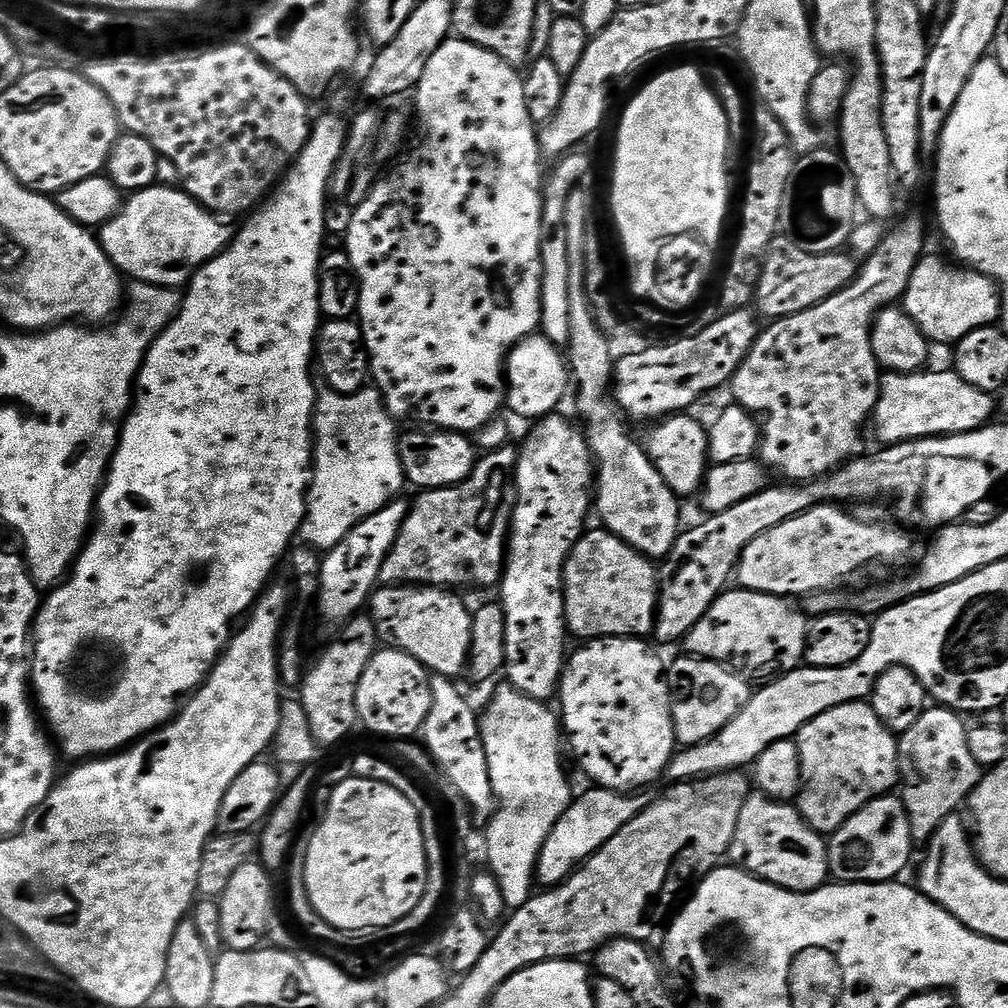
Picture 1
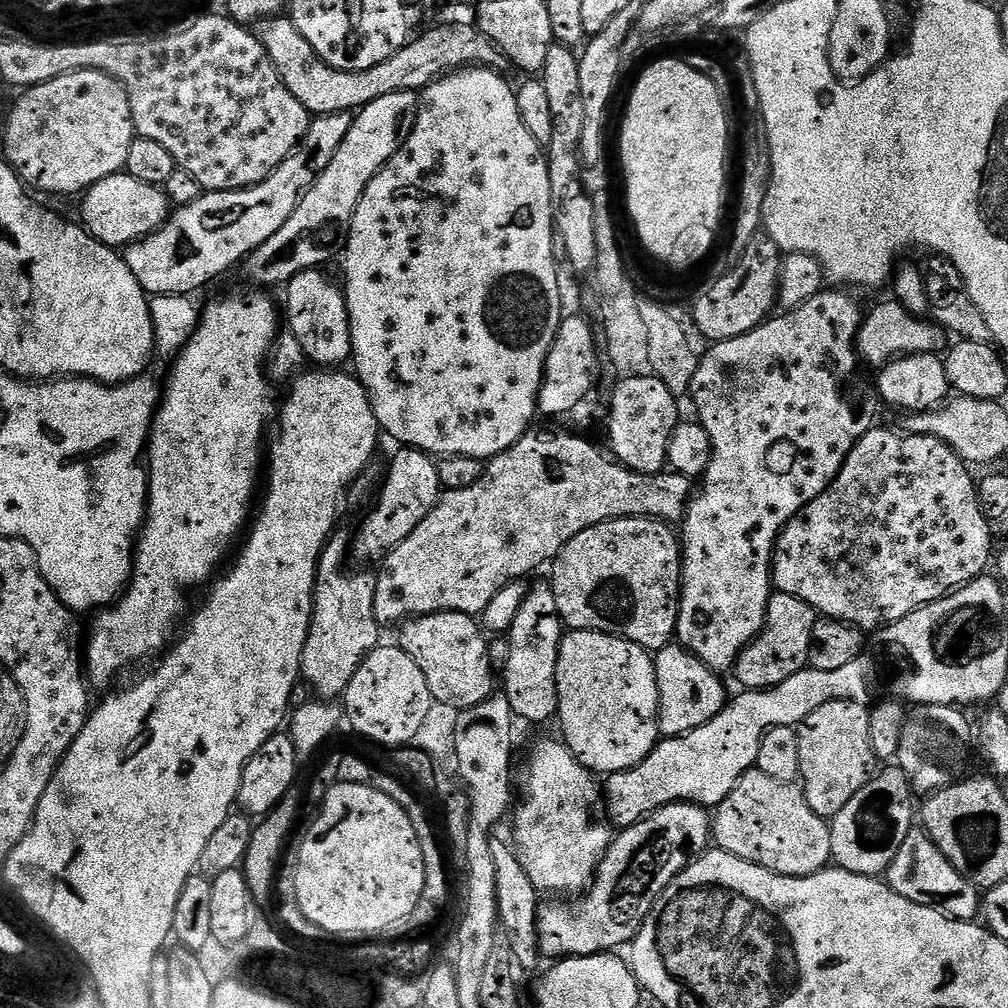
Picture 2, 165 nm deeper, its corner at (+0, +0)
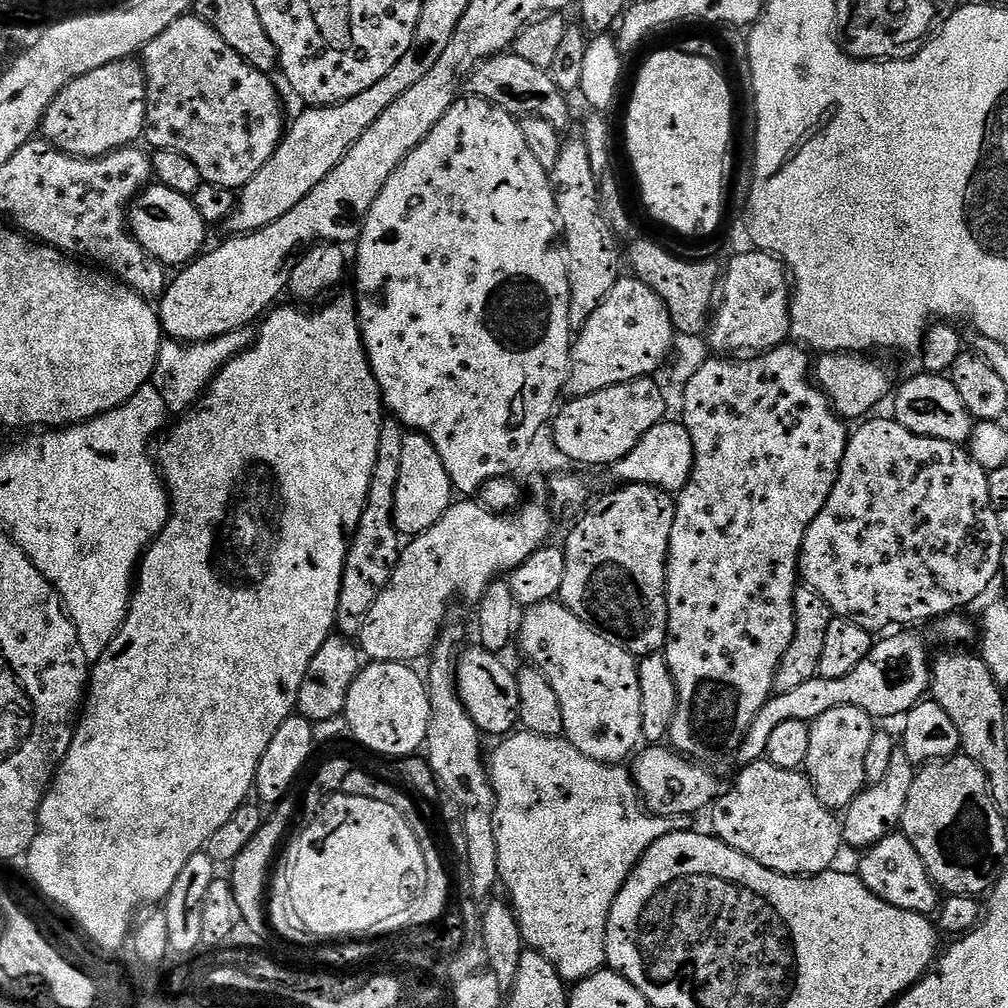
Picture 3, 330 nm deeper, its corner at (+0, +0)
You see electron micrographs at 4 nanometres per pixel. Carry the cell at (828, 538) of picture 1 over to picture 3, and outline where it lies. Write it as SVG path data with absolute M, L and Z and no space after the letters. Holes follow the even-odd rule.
M868 418L868 419L865 419L865 420L864 420L864 421L863 421L863 423L861 423L861 424L860 424L860 425L859 425L859 427L857 427L857 428L860 428L860 427L861 427L861 428L860 428L860 429L858 429L858 430L857 430L857 432L856 432L856 429L855 429L855 431L853 431L853 432L852 432L852 433L851 433L851 435L849 435L849 438L848 438L848 445L847 445L847 446L846 446L846 454L845 454L845 455L844 455L844 457L843 457L843 458L842 458L842 462L841 462L841 463L840 463L840 473L839 473L839 474L838 474L838 482L834 482L834 490L830 490L830 498L826 498L826 506L822 506L822 510L821 510L821 511L820 511L820 513L819 513L819 514L818 514L818 518L814 518L814 522L810 522L810 530L806 530L806 538L805 538L805 539L804 539L804 541L803 541L803 542L802 542L802 550L801 550L801 551L800 551L800 570L799 570L799 573L798 573L798 576L799 576L799 579L800 579L800 580L801 580L801 581L803 581L803 583L804 583L804 584L805 584L805 585L807 585L807 587L809 587L809 588L812 588L812 589L814 589L814 591L816 591L816 592L817 592L817 593L818 593L818 594L822 594L822 598L826 598L826 606L830 606L830 610L831 610L831 611L832 611L832 612L833 612L833 613L834 613L834 614L835 614L835 615L836 615L836 616L844 616L844 617L845 617L845 618L846 618L846 619L847 619L847 620L849 620L849 621L850 621L850 622L858 622L858 626L862 626L862 627L863 627L863 628L865 628L865 630L866 630L866 631L868 631L868 632L871 632L871 633L873 633L873 634L880 634L880 633L883 633L883 632L884 632L884 631L885 631L885 630L888 630L888 629L884 629L884 630L883 630L883 628L888 628L888 627L890 627L890 626L891 626L891 624L920 624L920 623L922 623L922 622L923 622L923 620L929 620L929 622L935 622L935 621L937 621L937 620L939 620L939 619L941 619L941 618L943 618L943 617L945 617L945 616L947 616L947 615L949 615L949 614L956 614L956 613L959 613L959 612L960 612L960 611L961 611L961 610L964 610L964 607L966 607L966 606L967 606L967 604L972 604L972 603L974 603L974 602L975 602L975 600L976 600L976 599L978 599L978 598L979 598L979 596L980 596L980 595L982 595L982 594L983 594L983 592L984 592L984 591L986 591L986 590L987 590L987 588L988 588L988 587L990 587L990 586L991 586L991 584L992 584L992 583L994 583L994 582L995 582L995 580L996 580L996 575L998 575L998 574L1000 574L1000 575L1001 575L1001 572L1002 572L1002 569L1001 569L1001 566L1000 566L1000 563L1001 563L1001 562L1002 562L1002 558L1003 558L1003 557L1004 557L1004 556L1005 556L1005 555L1006 555L1006 548L1004 548L1004 528L1003 528L1003 526L1002 526L1002 525L1000 525L1000 520L1002 520L1002 516L1001 516L1001 513L999 513L999 512L997 512L997 510L996 510L996 508L995 508L995 507L994 507L994 505L993 505L993 504L992 504L992 503L991 503L991 502L990 502L990 486L989 486L989 485L988 485L988 473L987 473L987 472L985 472L985 471L984 471L984 468L983 468L983 467L982 467L982 466L978 466L978 462L974 462L974 458L973 458L973 457L972 457L972 453L971 453L971 452L969 452L969 451L968 451L968 449L967 449L967 447L964 447L964 446L961 446L961 445L958 445L958 444L951 444L951 443L950 443L950 442L942 442L942 441L941 441L941 440L939 440L939 439L938 439L938 438L926 438L926 437L925 437L925 436L919 436L919 435L918 435L918 434L914 434L914 433L913 433L913 432L911 432L911 431L910 431L910 430L906 430L906 426L902 426L902 425L901 425L901 424L900 424L900 423L898 423L898 421L897 421L897 420L896 420L896 419L894 419L894 418L888 418L888 420L876 420L876 419L877 419L877 418Z

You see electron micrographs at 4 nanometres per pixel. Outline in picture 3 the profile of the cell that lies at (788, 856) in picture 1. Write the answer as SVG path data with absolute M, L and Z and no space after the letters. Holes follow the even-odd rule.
M767 758L763 760L755 760L752 764L744 764L741 772L737 774L736 781L732 784L732 789L725 791L715 804L711 805L712 812L712 828L717 840L720 840L726 846L730 846L734 850L738 850L742 854L746 854L750 858L754 858L754 862L758 862L762 866L766 866L770 870L774 870L783 876L816 876L819 872L829 871L833 867L832 864L836 860L836 855L842 849L842 824L838 819L837 813L831 808L822 806L822 802L818 802L818 794L814 790L814 786L809 782L807 775L800 770L782 770L778 766L774 766Z

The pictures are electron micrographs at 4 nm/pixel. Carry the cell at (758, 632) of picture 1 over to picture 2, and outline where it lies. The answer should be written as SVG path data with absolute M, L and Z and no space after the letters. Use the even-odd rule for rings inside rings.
M773 591L766 610L763 630L745 646L742 654L736 659L734 675L741 684L739 687L744 690L773 688L807 668L810 638L814 634L817 619L816 609L802 602L802 598Z

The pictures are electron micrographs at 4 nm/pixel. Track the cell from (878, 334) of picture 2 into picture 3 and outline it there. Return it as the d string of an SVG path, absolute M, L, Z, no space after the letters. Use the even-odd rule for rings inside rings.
M834 352L824 354L819 357L820 360L814 364L814 383L821 392L827 396L828 401L832 403L832 408L845 421L855 422L863 421L871 417L872 412L884 399L889 399L893 391L892 372L884 364L872 360L871 355L857 354L855 352Z

